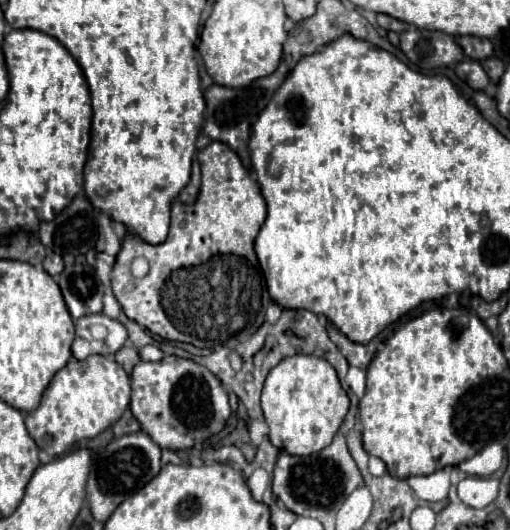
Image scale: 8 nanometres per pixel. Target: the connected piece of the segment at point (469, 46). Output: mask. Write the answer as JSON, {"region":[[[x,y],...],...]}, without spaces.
{"region":[[[459,36],[457,38],[459,46],[463,48],[467,58],[475,58],[475,60],[485,60],[489,56],[493,56],[493,44],[489,38],[477,38],[477,36]]]}

